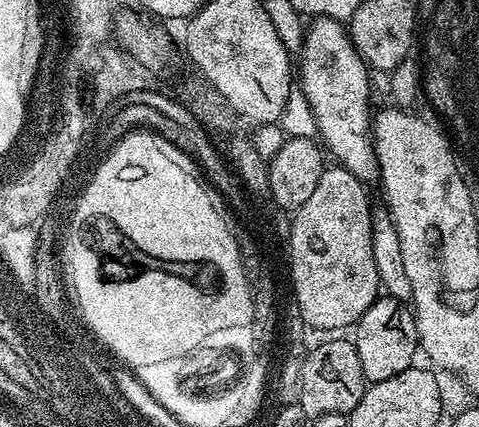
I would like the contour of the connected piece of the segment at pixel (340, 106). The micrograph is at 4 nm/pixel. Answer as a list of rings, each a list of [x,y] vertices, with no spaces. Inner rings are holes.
[[[320,16],[309,21],[305,29],[296,76],[302,79],[300,91],[310,103],[317,133],[322,136],[325,151],[363,182],[379,175],[374,158],[372,107],[370,108],[371,69],[350,41],[348,28],[341,20]]]

